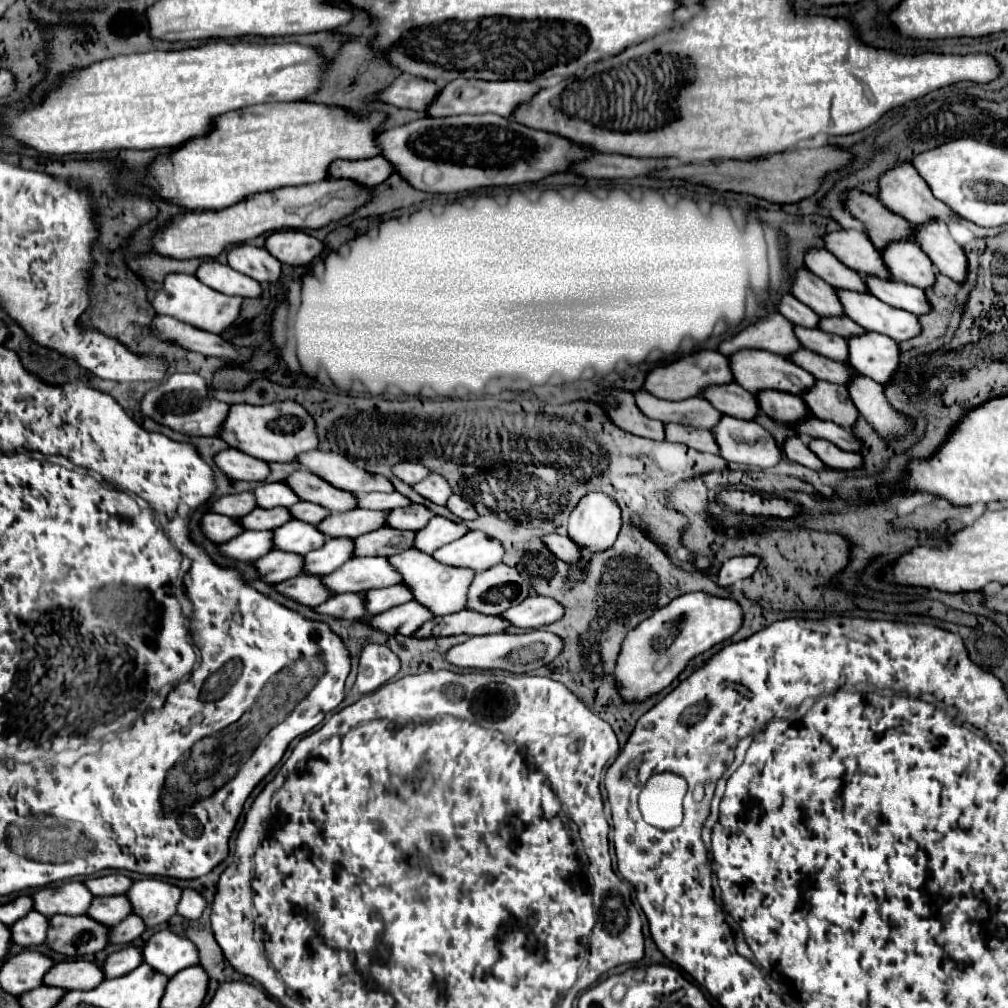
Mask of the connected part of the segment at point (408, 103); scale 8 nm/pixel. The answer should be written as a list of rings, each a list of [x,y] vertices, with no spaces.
[[[401,76],[381,94],[381,100],[399,108],[427,110],[429,104],[433,104],[433,98],[439,96],[439,92],[441,88],[435,82],[429,82],[425,78]]]

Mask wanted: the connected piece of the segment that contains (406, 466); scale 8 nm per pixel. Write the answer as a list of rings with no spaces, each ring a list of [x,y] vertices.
[[[399,462],[397,466],[393,466],[393,472],[395,472],[395,476],[399,476],[403,482],[407,482],[411,486],[421,482],[429,474],[427,466],[423,466],[421,462]]]

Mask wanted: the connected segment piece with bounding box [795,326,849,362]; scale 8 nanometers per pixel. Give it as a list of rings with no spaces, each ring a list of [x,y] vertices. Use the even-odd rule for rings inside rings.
[[[799,328],[797,330],[797,338],[803,344],[803,348],[817,352],[825,358],[831,360],[839,360],[839,362],[847,362],[849,360],[849,344],[845,338],[837,338],[833,334],[825,334],[819,328]]]

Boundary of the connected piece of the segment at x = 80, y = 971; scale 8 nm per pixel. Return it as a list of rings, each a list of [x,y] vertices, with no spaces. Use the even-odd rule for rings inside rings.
[[[71,960],[59,962],[45,974],[47,986],[59,986],[67,990],[93,990],[105,980],[101,966],[89,960]]]

